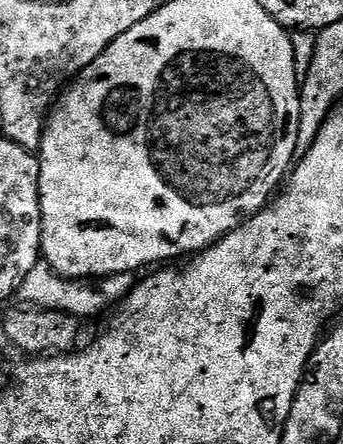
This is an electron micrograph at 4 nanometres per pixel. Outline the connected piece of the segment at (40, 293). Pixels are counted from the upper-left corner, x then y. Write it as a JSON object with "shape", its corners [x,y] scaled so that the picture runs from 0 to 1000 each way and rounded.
{"shape":[[[117,590],[82,617],[82,626],[70,626],[50,664],[64,667],[67,680],[76,682],[67,687],[140,703],[192,703],[201,712],[248,716],[248,712],[286,712],[294,703],[318,705],[356,682],[356,673],[391,649],[394,635],[397,622],[385,613],[280,622],[259,631],[198,631],[190,622],[155,613],[134,592]]]}

